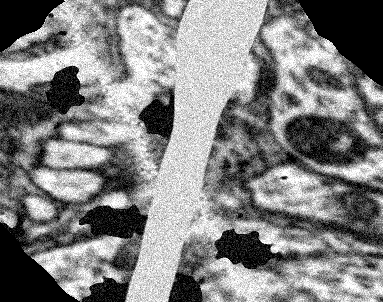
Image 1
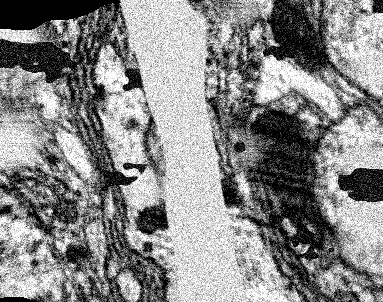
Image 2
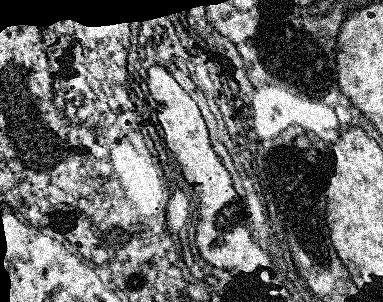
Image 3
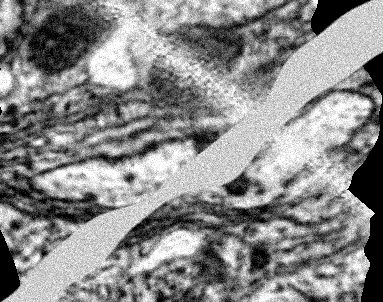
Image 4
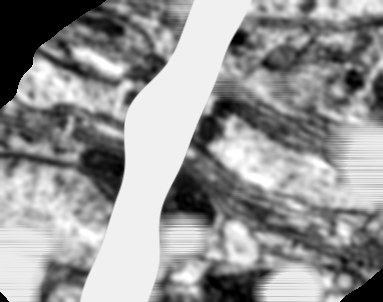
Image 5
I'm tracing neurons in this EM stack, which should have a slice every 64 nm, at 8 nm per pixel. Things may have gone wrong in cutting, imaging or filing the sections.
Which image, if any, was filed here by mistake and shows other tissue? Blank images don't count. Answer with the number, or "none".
1

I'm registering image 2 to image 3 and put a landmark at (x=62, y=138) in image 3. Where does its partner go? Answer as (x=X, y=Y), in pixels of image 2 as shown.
(x=4, y=109)

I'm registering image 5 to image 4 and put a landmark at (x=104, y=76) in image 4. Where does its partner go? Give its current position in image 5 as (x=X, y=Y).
(x=252, y=244)

